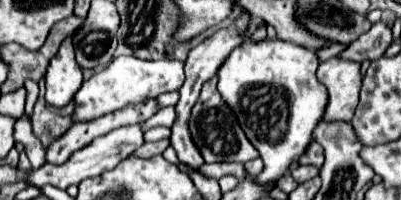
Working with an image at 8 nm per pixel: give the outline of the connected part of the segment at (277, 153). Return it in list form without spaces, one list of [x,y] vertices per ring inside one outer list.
[[[266,39],[258,43],[244,41],[242,45],[238,45],[238,49],[234,49],[226,57],[222,67],[218,69],[218,91],[226,101],[226,105],[230,105],[230,109],[238,117],[242,131],[258,149],[264,161],[264,171],[256,175],[254,181],[258,183],[278,181],[288,171],[290,163],[296,161],[312,141],[312,131],[320,123],[328,99],[326,87],[316,79],[316,69],[318,69],[318,59],[312,49],[282,39]]]

